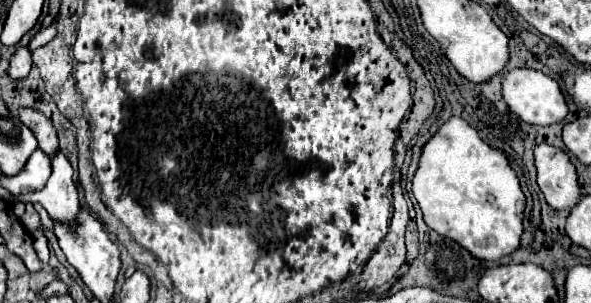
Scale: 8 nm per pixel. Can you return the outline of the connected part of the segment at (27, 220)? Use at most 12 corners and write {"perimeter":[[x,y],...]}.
{"perimeter":[[26,203],[25,214],[19,220],[27,231],[42,225],[32,204]]}

